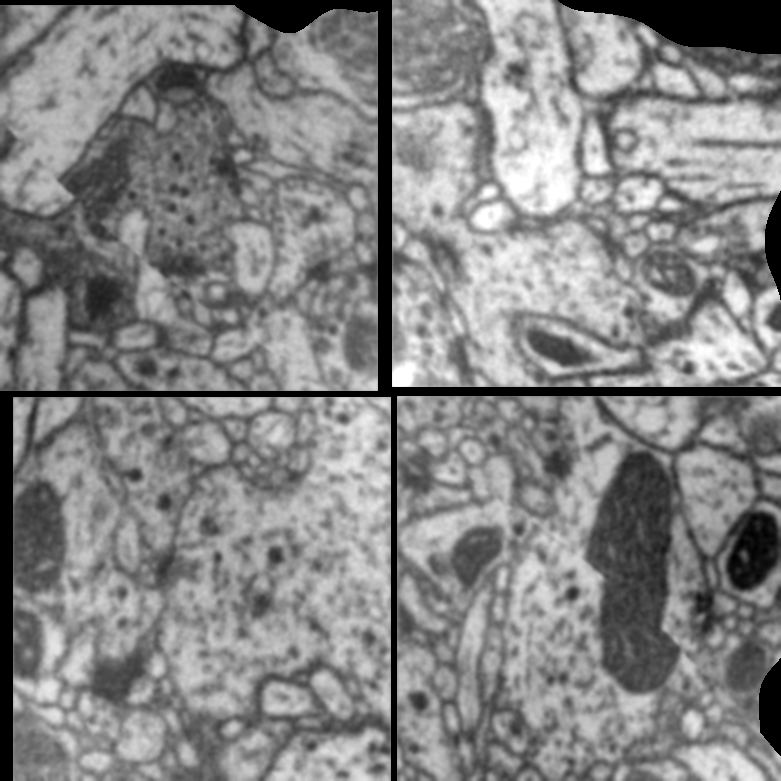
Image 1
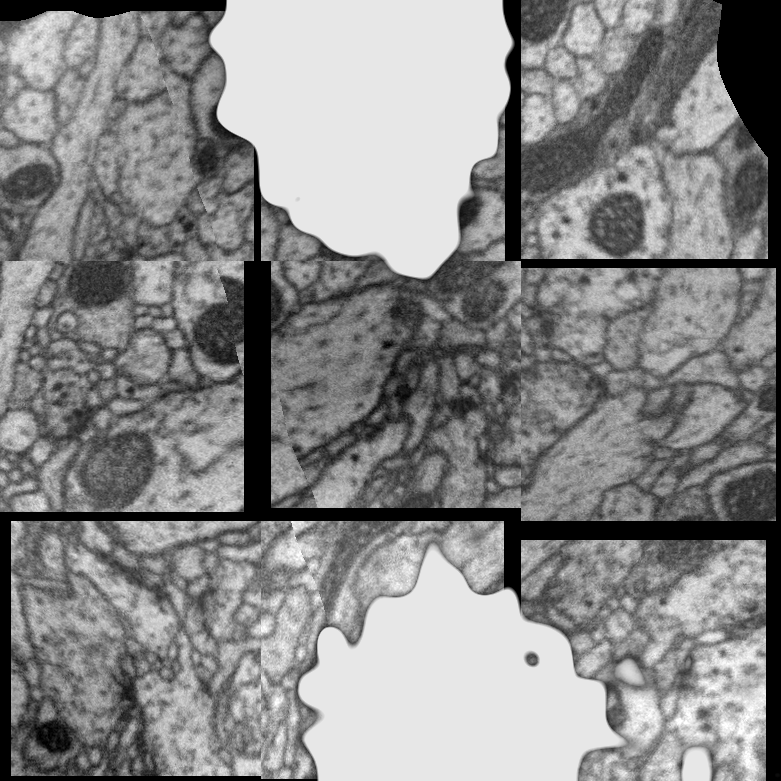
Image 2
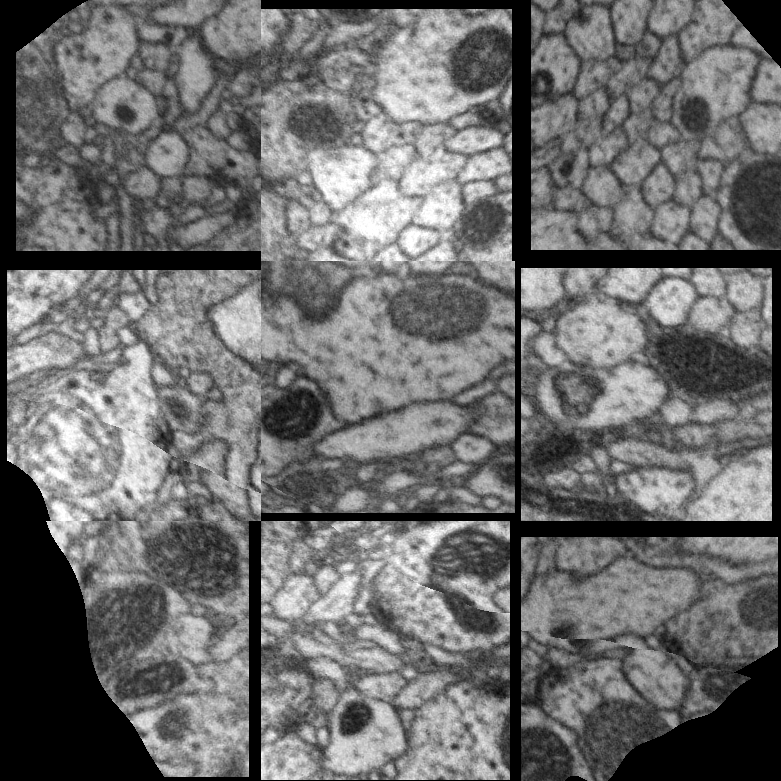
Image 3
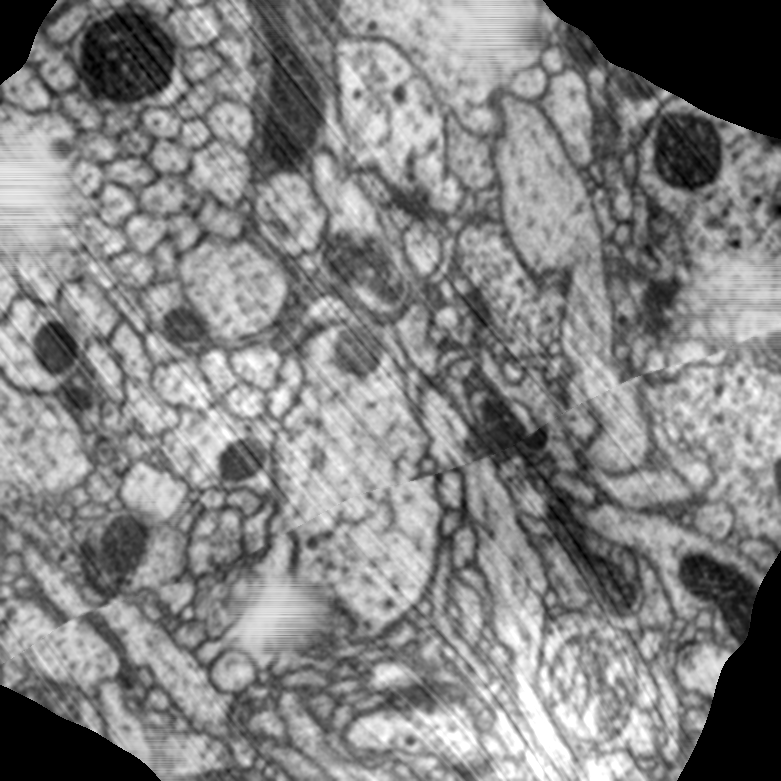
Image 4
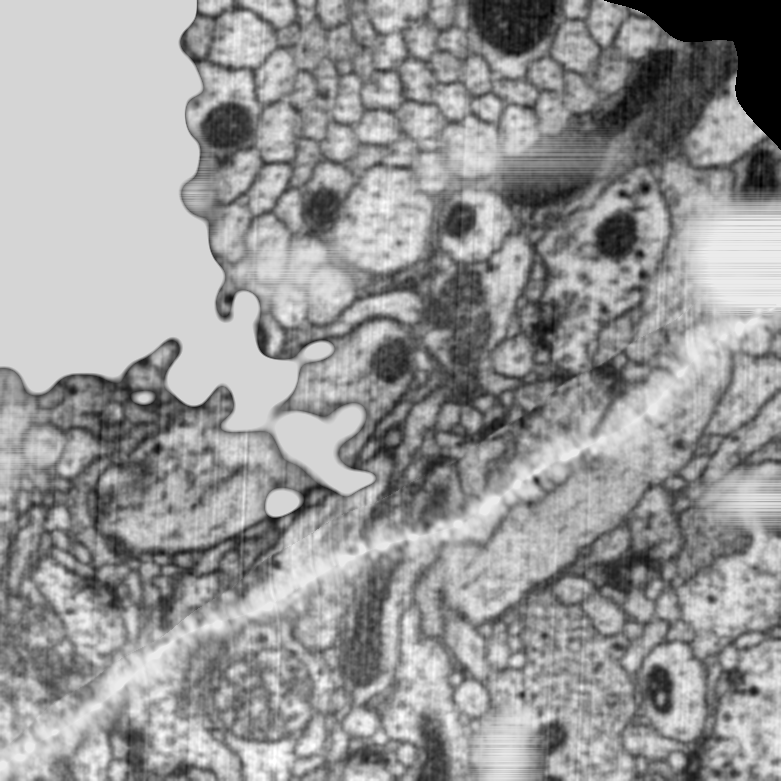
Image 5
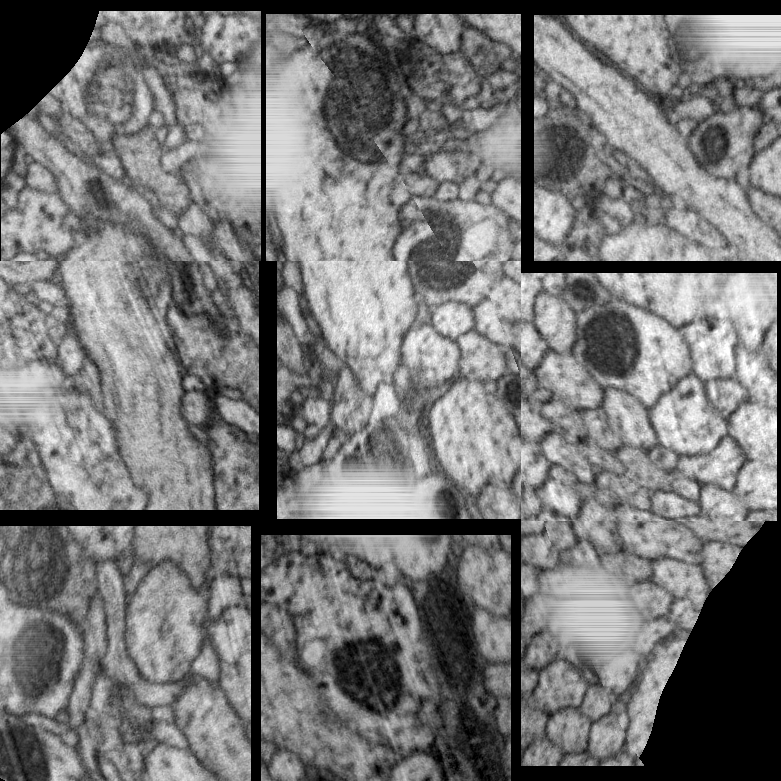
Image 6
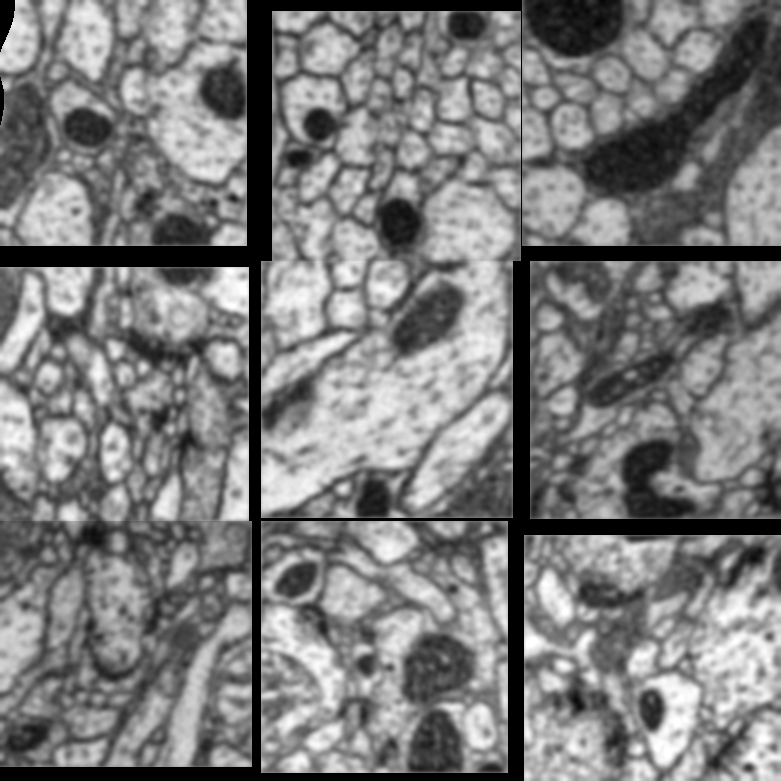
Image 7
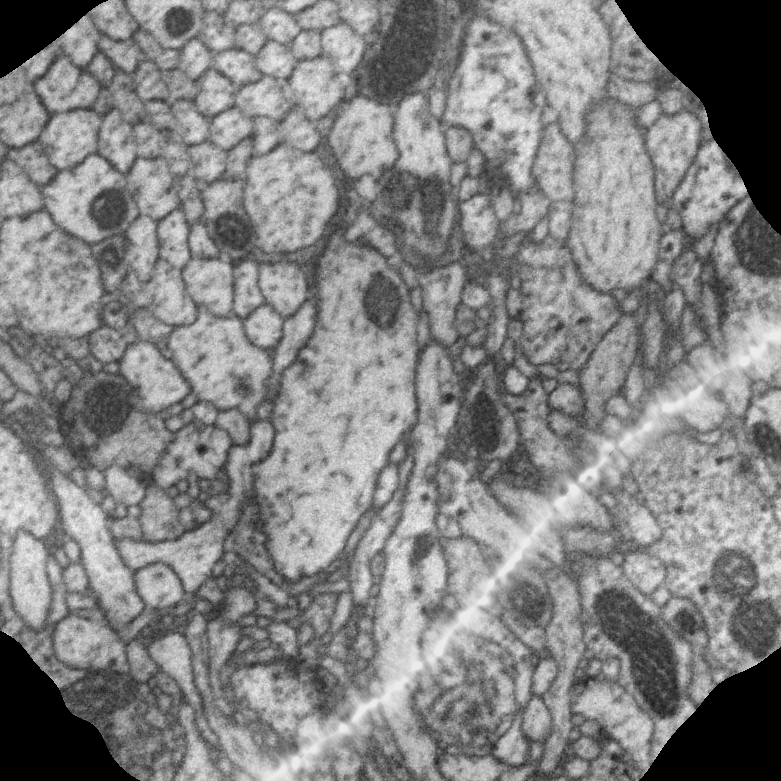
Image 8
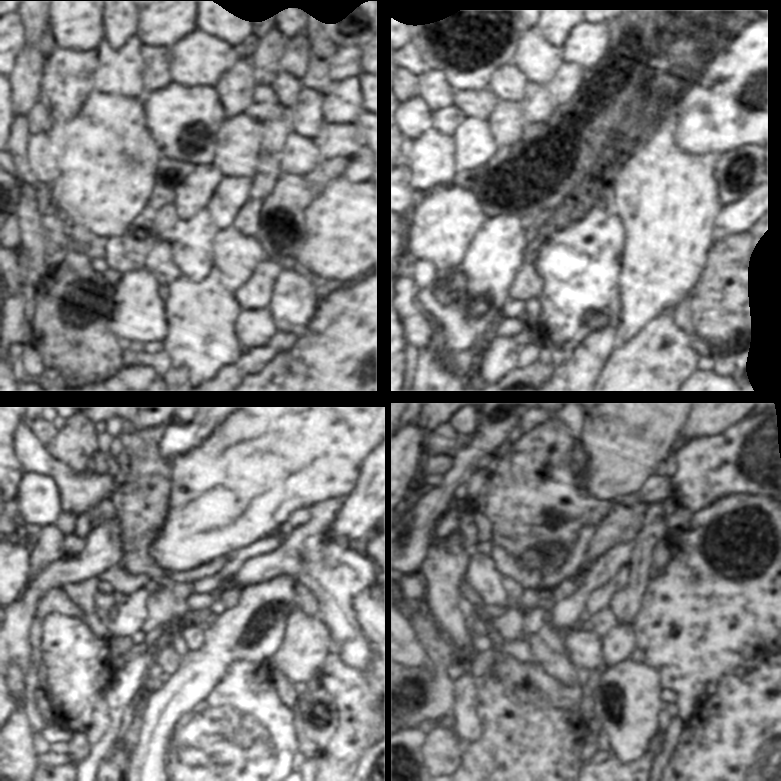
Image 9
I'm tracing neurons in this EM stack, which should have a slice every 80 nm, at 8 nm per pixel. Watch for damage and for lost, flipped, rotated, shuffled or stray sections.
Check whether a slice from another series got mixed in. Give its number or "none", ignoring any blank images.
1

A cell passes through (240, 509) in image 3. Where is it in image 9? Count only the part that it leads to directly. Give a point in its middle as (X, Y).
(306, 646)

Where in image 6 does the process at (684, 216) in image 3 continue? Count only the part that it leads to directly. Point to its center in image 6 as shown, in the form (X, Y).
(539, 552)

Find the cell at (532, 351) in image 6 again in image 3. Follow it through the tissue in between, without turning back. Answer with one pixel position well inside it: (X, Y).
(492, 166)

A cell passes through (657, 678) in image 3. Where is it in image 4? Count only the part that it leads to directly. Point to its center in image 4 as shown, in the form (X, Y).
(566, 102)

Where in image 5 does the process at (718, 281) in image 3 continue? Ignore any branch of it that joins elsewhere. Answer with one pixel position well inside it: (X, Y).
(520, 92)

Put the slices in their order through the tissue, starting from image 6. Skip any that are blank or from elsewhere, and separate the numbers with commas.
6, 2, 5, 4, 8, 9, 7, 3

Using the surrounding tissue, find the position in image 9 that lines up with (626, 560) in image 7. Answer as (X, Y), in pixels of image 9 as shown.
(552, 551)

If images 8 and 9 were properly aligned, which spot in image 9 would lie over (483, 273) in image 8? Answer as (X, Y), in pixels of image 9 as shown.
(484, 414)

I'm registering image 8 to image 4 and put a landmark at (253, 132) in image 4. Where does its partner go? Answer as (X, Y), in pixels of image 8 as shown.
(362, 64)

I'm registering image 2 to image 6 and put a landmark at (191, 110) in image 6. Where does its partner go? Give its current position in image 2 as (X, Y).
(237, 629)

